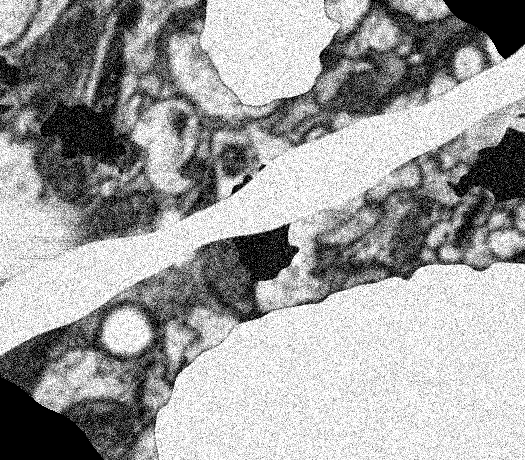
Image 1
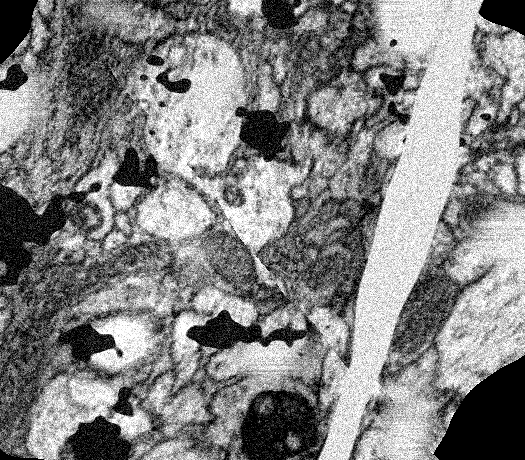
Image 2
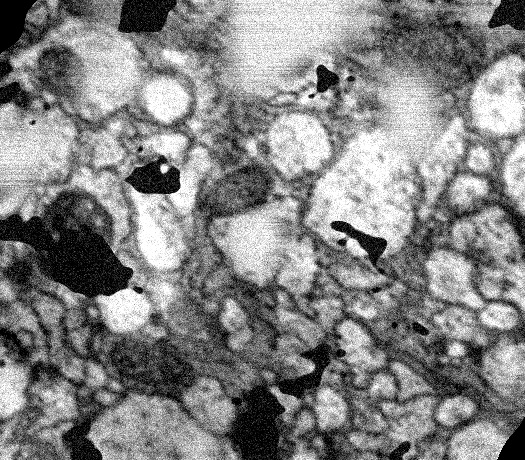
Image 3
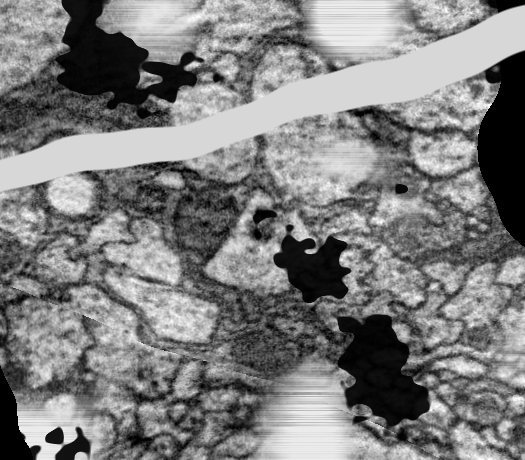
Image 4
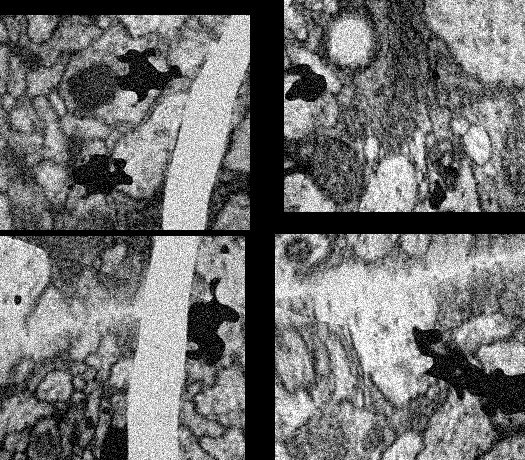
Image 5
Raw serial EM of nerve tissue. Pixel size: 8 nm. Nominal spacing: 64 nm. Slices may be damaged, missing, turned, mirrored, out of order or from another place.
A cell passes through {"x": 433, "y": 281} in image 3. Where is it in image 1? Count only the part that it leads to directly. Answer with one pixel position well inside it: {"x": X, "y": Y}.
{"x": 337, "y": 11}

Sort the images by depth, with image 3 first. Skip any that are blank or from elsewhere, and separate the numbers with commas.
3, 2, 5, 4, 1

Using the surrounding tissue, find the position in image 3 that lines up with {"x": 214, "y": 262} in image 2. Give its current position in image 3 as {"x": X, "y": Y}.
{"x": 235, "y": 171}

